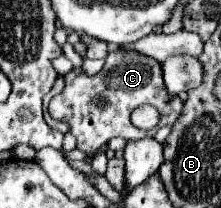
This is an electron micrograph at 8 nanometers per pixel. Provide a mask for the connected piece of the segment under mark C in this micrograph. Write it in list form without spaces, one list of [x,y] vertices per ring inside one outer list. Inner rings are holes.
[[[113,49],[107,55],[105,67],[89,77],[81,67],[75,67],[65,75],[65,89],[51,99],[49,113],[53,119],[65,121],[71,127],[71,135],[77,139],[77,149],[85,151],[87,155],[95,153],[101,145],[105,145],[111,137],[123,137],[123,139],[143,139],[151,137],[157,129],[165,125],[173,125],[183,109],[183,101],[177,95],[169,95],[163,83],[161,63],[155,59],[149,59],[145,55],[139,55],[135,51],[125,49]],[[95,97],[105,97],[105,105],[95,105]],[[139,105],[153,105],[161,113],[161,121],[153,131],[139,131],[129,121],[129,115]]]

